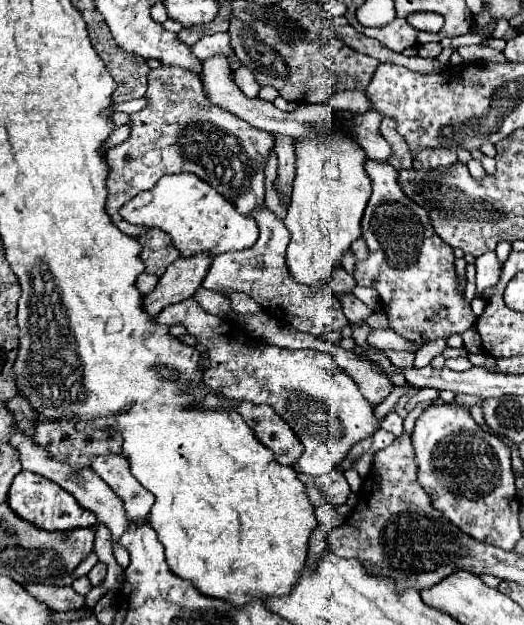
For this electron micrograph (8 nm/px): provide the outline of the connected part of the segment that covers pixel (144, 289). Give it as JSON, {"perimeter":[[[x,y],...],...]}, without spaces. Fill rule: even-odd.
{"perimeter":[[[141,273],[141,275],[137,277],[137,283],[135,283],[135,287],[137,287],[143,295],[149,293],[149,291],[153,289],[153,285],[157,285],[157,277],[147,275],[147,273]]]}

